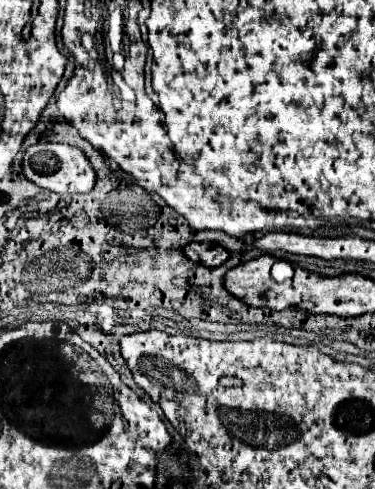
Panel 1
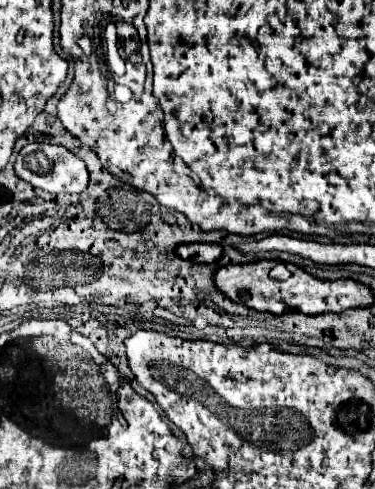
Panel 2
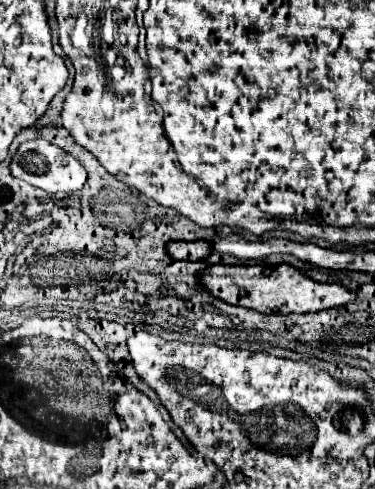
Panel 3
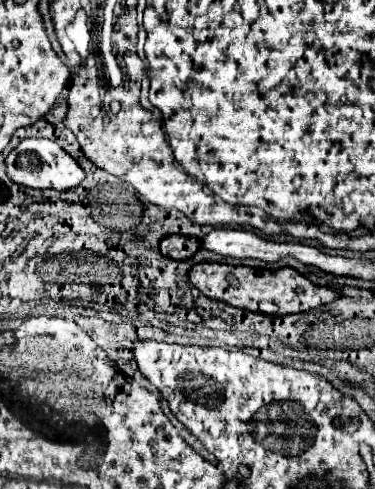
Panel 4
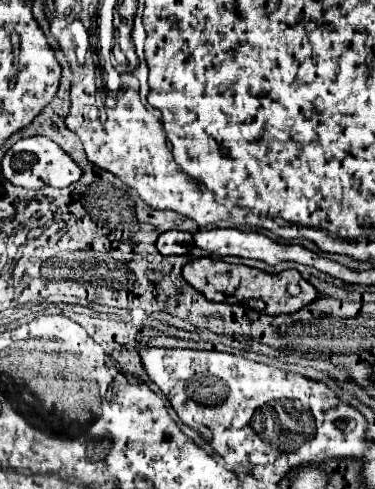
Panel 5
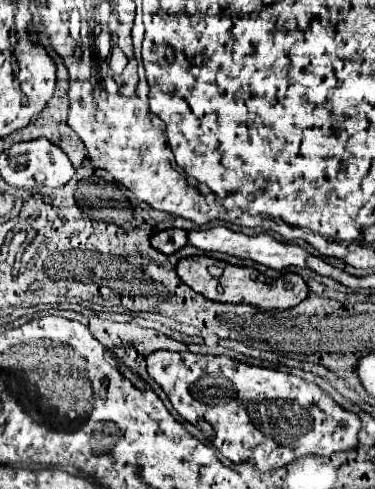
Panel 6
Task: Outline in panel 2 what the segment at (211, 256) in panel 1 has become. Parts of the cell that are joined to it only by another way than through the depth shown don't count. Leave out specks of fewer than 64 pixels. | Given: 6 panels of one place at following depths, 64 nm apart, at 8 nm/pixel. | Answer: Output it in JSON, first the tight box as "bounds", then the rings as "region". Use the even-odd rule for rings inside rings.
{"bounds":[176,242,222,264],"region":[[[194,242],[194,244],[180,244],[176,246],[176,256],[182,260],[198,262],[198,264],[210,264],[216,262],[222,254],[222,246],[218,244],[206,244],[206,242]]]}

